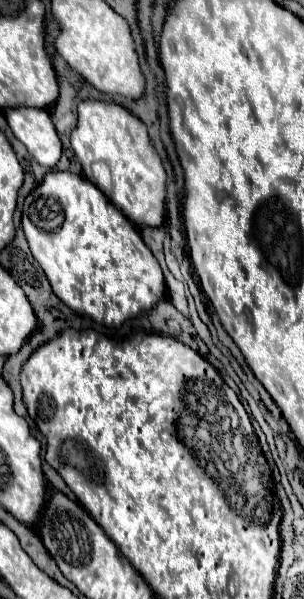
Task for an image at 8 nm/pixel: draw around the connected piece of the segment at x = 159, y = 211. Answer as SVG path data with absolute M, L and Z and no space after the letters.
M88 99L78 105L78 125L72 131L72 149L82 163L84 175L98 185L92 165L106 163L112 175L112 187L100 187L104 195L138 227L160 227L164 223L166 173L154 151L146 125L128 109L116 103Z

